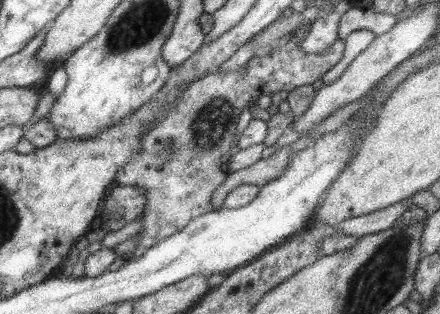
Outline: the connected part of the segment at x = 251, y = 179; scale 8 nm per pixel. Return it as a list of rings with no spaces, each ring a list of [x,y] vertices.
[[[281,147],[269,157],[260,158],[251,166],[230,172],[210,196],[210,205],[217,209],[236,186],[253,184],[260,187],[272,178],[277,178],[293,153],[288,147]]]

